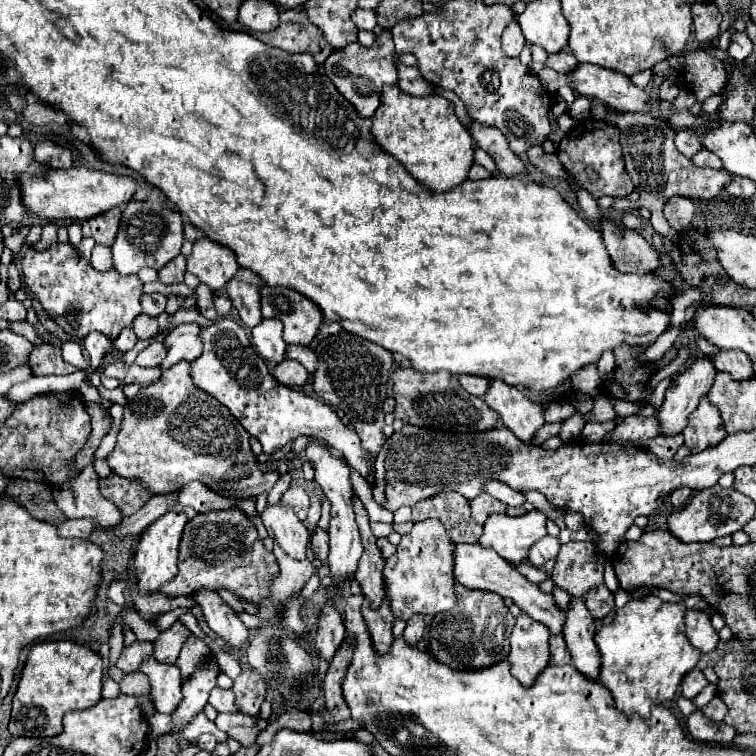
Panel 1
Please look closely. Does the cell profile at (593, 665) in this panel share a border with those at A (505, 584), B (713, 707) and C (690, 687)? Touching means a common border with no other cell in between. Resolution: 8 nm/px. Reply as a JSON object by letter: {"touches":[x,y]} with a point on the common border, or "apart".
{"A":{"touches":[564,622]},"B":"apart","C":"apart"}

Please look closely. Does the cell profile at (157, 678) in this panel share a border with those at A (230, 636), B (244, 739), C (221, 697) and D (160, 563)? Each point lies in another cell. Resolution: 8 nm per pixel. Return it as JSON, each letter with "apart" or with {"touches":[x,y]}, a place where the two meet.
{"A":"apart","B":"apart","C":"apart","D":"apart"}

